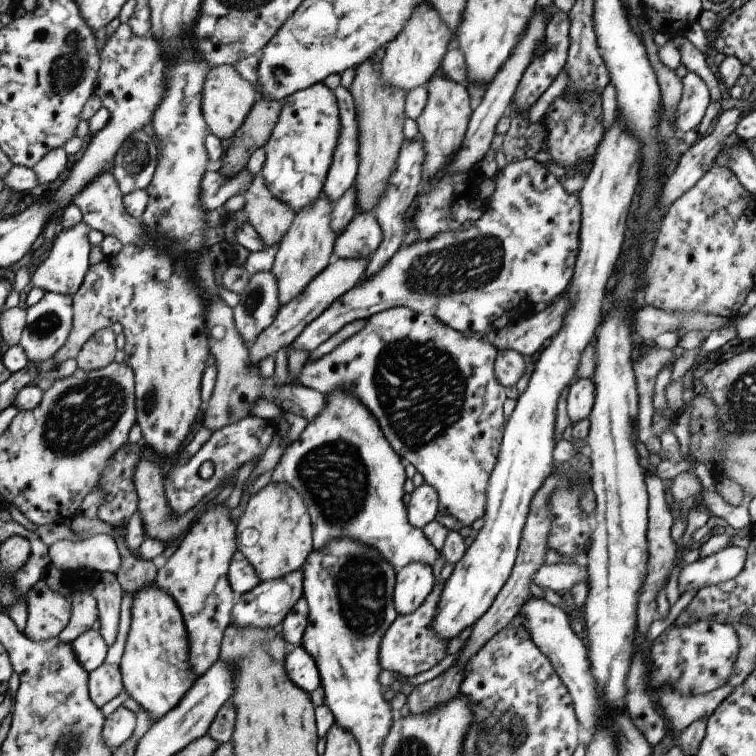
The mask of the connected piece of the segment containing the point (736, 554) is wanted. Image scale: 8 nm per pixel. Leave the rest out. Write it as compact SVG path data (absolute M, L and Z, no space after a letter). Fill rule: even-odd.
M738 546L725 547L711 556L705 556L681 568L677 577L679 595L691 589L723 584L735 578L743 569L746 550Z

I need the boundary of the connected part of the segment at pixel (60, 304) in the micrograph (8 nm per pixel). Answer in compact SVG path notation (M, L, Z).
M44 293L37 304L33 304L25 310L25 314L25 326L23 326L18 344L23 348L28 360L37 363L45 362L65 344L65 340L71 332L71 322L73 322L72 296Z

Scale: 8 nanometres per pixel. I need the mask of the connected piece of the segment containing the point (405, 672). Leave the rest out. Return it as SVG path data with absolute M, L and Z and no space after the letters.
M435 582L419 608L407 615L397 615L385 630L378 648L378 662L382 670L408 678L429 670L446 656L448 641L437 638L437 634L431 628L433 616L437 614L437 602L439 602L443 585L444 582Z

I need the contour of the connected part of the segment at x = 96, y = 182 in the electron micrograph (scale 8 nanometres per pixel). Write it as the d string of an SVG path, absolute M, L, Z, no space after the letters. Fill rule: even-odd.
M108 169L101 172L99 176L95 176L85 188L81 188L81 192L77 192L73 196L72 205L74 205L81 214L82 222L87 224L89 229L97 230L102 235L110 235L119 240L122 246L125 244L135 244L141 246L145 244L145 228L141 224L141 220L131 217L125 212L122 204L122 195L112 172Z

